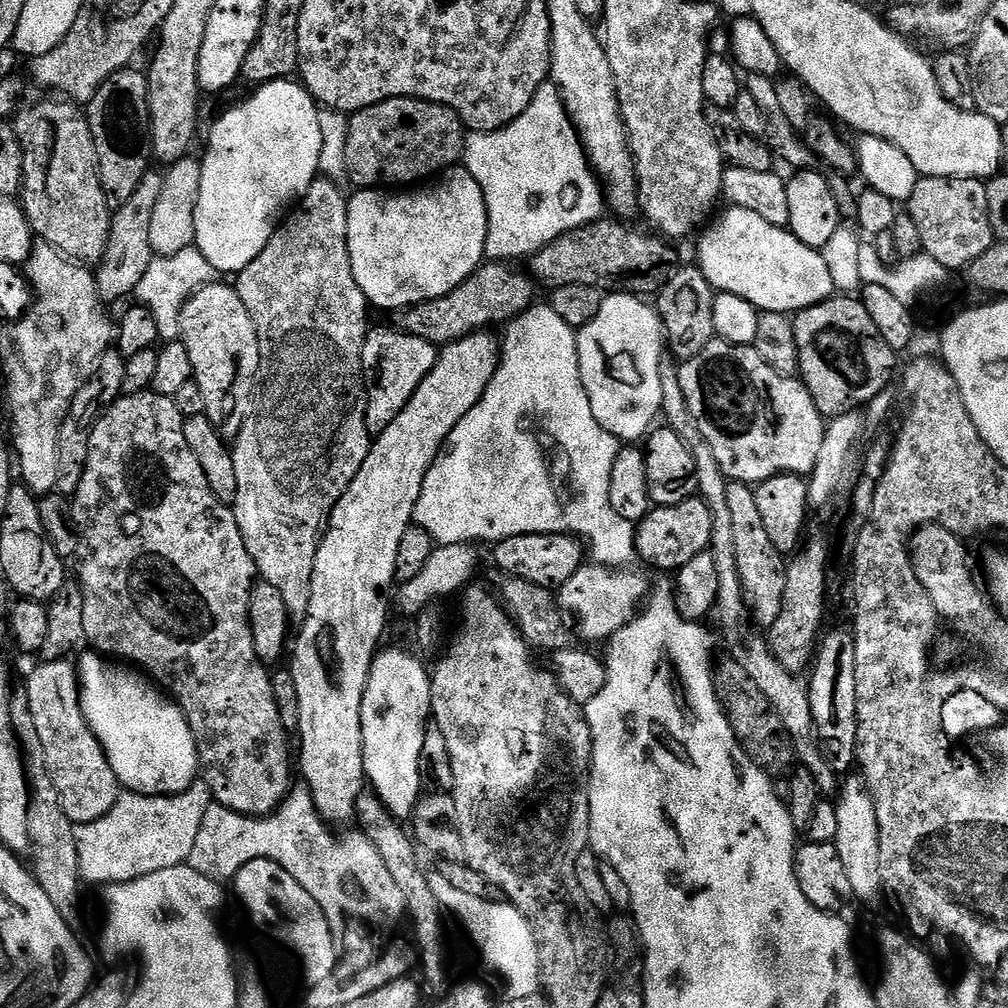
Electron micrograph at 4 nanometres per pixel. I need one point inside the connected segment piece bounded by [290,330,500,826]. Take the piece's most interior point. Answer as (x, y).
(356, 562)

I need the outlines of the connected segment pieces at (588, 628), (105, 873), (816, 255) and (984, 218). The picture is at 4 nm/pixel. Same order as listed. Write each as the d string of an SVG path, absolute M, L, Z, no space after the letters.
M588 562L560 587L558 603L574 621L574 628L579 639L581 636L584 640L607 642L612 639L615 632L626 627L632 617L637 615L638 609L649 595L650 588L644 585L644 580L638 573L628 571L632 570L607 568L604 564Z
M198 778L189 788L173 796L143 796L141 792L121 791L120 797L105 816L98 822L76 825L76 845L78 846L78 866L80 878L85 885L125 884L142 878L146 874L158 874L158 870L170 870L170 866L189 863L192 859L194 841L206 810L214 803L210 786L203 778Z
M731 206L725 209L703 229L698 259L702 274L706 274L717 293L738 294L738 298L746 298L760 312L789 314L821 304L833 295L830 270L826 270L823 255L817 249L806 246L788 228L774 226L752 210Z
M920 176L914 192L906 202L906 215L914 218L918 235L922 238L923 255L934 258L934 262L949 270L967 270L975 260L982 258L994 242L990 226L990 210L986 206L987 183L970 176Z

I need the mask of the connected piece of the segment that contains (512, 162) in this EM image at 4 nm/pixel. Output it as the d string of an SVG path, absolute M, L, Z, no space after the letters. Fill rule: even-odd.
M545 82L534 94L534 98L530 102L530 106L526 106L526 110L514 122L507 124L505 128L499 128L497 132L474 132L467 138L464 144L464 136L466 137L466 129L462 121L458 118L458 114L454 114L454 110L450 110L441 104L435 104L429 100L415 100L409 96L402 98L390 98L378 102L374 106L370 106L361 112L351 113L350 119L343 112L333 112L331 110L321 111L318 118L318 126L322 126L322 158L320 159L320 172L327 179L337 182L343 181L344 172L348 175L348 180L353 184L353 189L363 190L366 188L379 189L381 186L416 186L421 182L431 181L433 178L439 177L450 168L457 167L461 163L460 155L464 152L463 167L467 168L468 173L474 178L474 182L478 182L478 186L482 186L482 194L486 198L486 210L488 211L488 237L486 238L486 249L494 250L494 248L528 248L527 250L535 250L544 248L550 242L554 242L554 238L558 238L562 234L566 234L575 228L581 228L584 224L589 224L595 220L601 219L606 212L606 197L602 191L602 185L592 167L588 162L588 157L584 155L584 148L580 144L580 138L576 135L576 128L572 121L568 118L568 112L564 109L562 98L558 94L558 90L551 82Z

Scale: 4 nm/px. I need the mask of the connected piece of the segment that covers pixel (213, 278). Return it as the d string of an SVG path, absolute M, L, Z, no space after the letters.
M193 246L186 250L178 250L176 254L169 256L156 256L146 266L146 274L142 274L142 280L138 282L134 296L139 307L145 308L154 318L154 326L158 328L160 340L172 342L180 334L180 311L184 309L184 303L192 297L192 293L204 288L207 284L215 284L221 279L222 274Z

